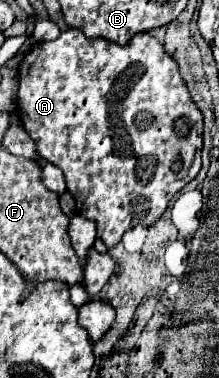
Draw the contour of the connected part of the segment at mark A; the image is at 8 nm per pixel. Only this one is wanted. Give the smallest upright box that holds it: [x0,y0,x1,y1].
[17,28,203,248]

